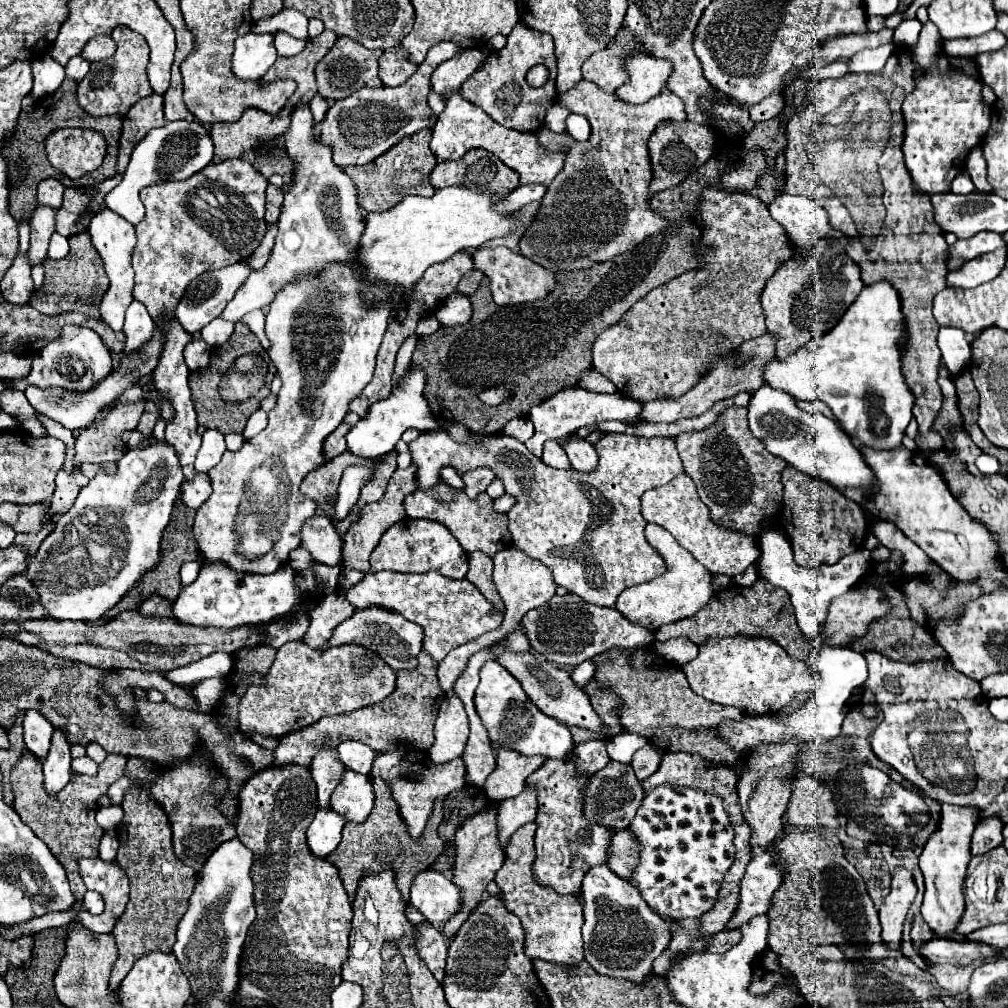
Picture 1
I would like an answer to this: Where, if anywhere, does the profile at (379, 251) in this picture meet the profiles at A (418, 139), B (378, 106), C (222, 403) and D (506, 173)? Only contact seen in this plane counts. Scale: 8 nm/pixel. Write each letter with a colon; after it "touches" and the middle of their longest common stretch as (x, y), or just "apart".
A: touches (400, 199)
B: apart
C: touches (271, 361)
D: touches (469, 189)

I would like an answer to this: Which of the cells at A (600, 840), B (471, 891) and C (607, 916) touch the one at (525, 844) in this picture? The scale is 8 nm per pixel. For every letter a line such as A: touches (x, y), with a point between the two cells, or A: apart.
A: touches (535, 876)
B: touches (501, 865)
C: touches (583, 925)

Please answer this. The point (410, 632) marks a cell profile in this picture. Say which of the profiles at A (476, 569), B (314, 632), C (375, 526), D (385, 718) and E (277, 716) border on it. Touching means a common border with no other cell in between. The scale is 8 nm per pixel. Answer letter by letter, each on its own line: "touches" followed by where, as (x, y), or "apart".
A: apart
B: touches (336, 627)
C: apart
D: touches (414, 667)
E: touches (367, 649)

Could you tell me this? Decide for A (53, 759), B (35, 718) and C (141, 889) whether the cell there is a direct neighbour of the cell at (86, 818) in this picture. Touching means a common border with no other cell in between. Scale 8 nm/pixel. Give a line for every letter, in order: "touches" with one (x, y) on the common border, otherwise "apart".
A: touches (43, 782)
B: touches (33, 754)
C: touches (125, 766)

